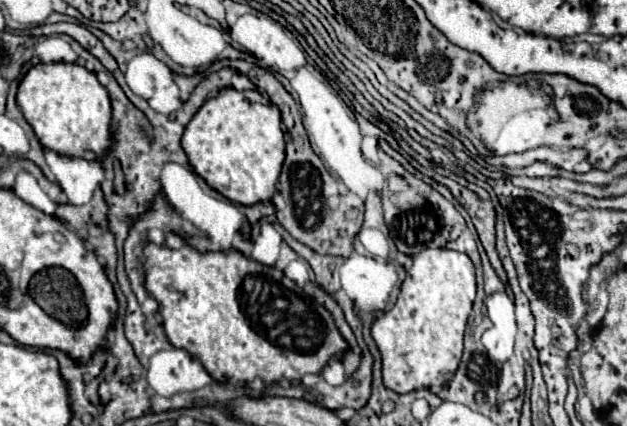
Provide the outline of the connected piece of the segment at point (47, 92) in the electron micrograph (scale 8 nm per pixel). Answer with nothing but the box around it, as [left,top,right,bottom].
[17,63,111,161]

